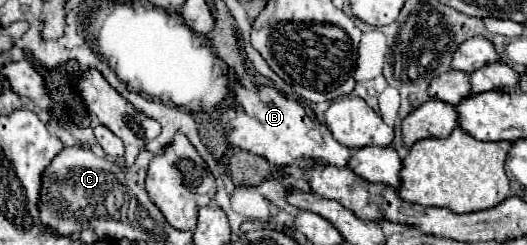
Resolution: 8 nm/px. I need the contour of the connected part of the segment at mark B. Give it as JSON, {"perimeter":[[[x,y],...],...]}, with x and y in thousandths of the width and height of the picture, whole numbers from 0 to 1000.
{"perimeter":[[[446,343],[446,433],[419,465],[419,506],[435,522],[435,580],[461,612],[499,637],[526,678],[639,678],[655,686],[666,645],[666,612],[643,588],[617,506],[590,490],[564,408],[545,408],[522,359],[465,359]]]}

